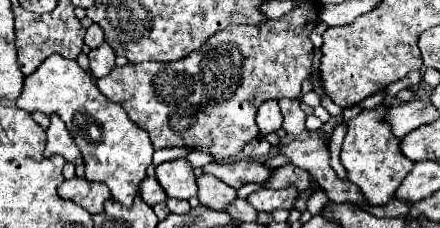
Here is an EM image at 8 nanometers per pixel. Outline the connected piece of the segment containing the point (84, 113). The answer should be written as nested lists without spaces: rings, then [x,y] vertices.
[[[51,54],[29,76],[25,76],[23,92],[17,98],[17,106],[27,112],[43,112],[47,116],[57,114],[73,140],[77,142],[83,162],[85,178],[89,182],[103,182],[111,190],[111,198],[123,206],[131,206],[139,190],[139,184],[147,178],[153,146],[145,130],[129,120],[125,110],[107,100],[93,82],[93,76],[77,66],[75,60],[65,60],[59,54]]]

